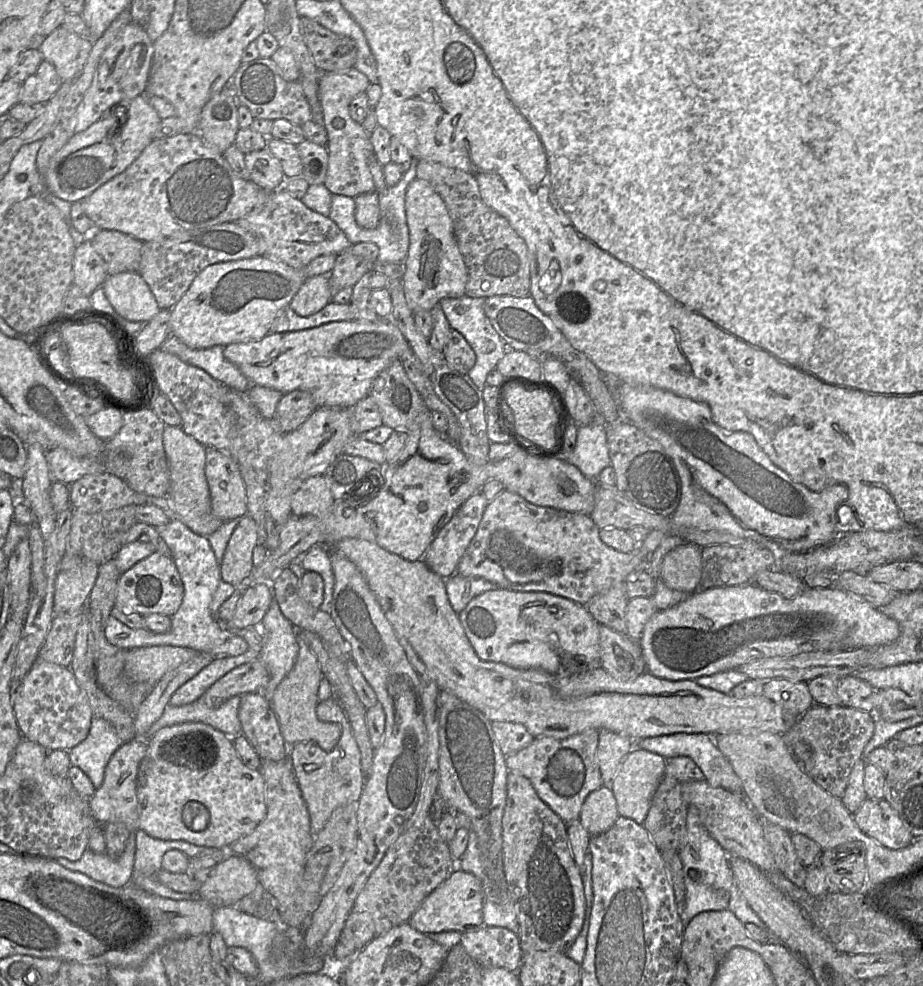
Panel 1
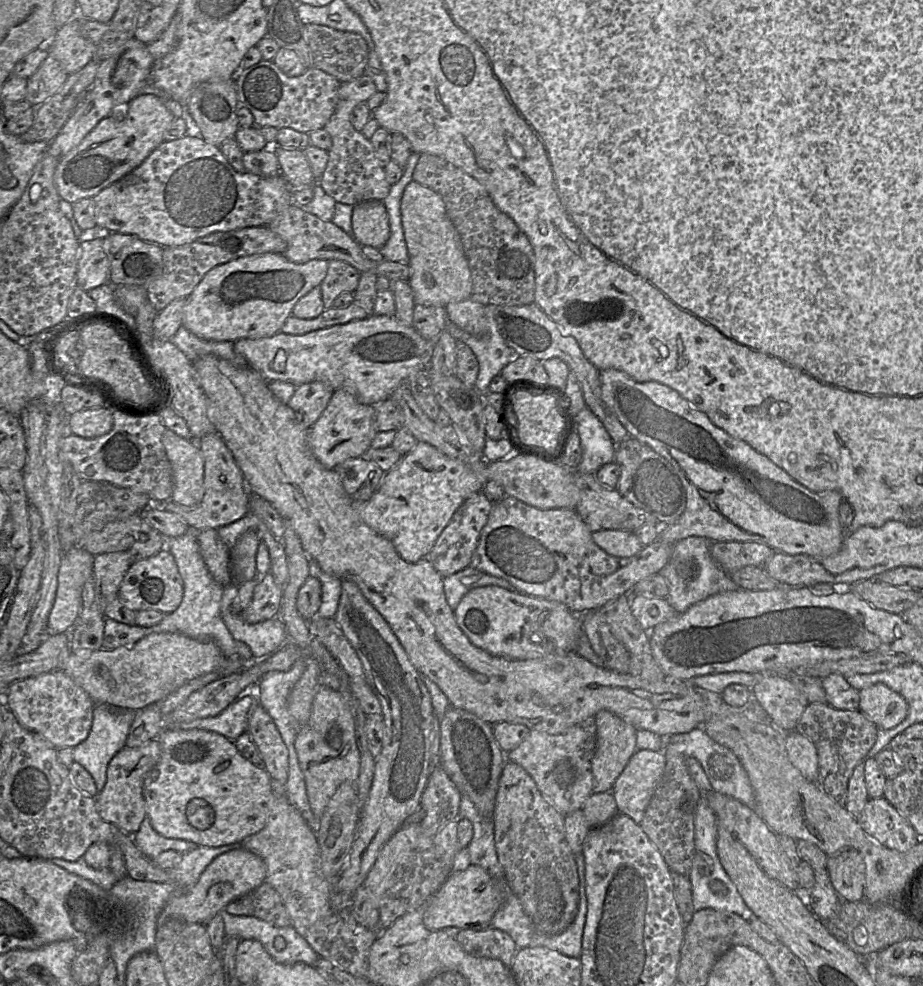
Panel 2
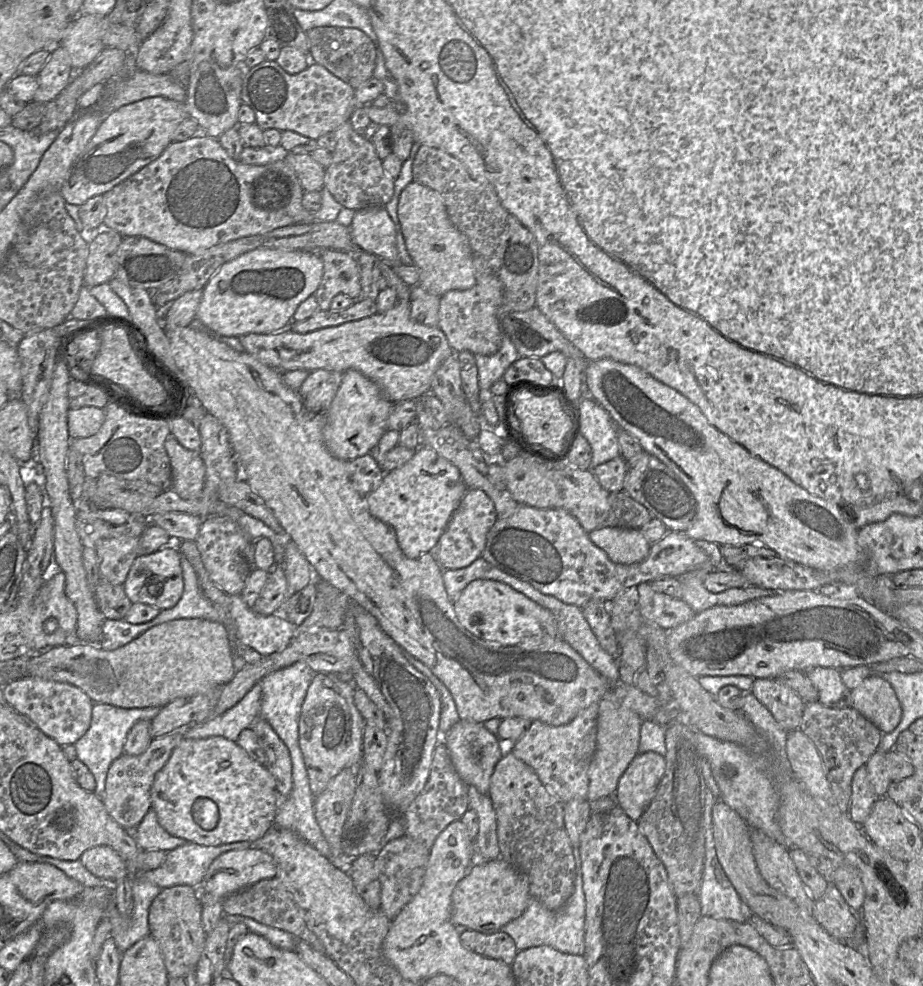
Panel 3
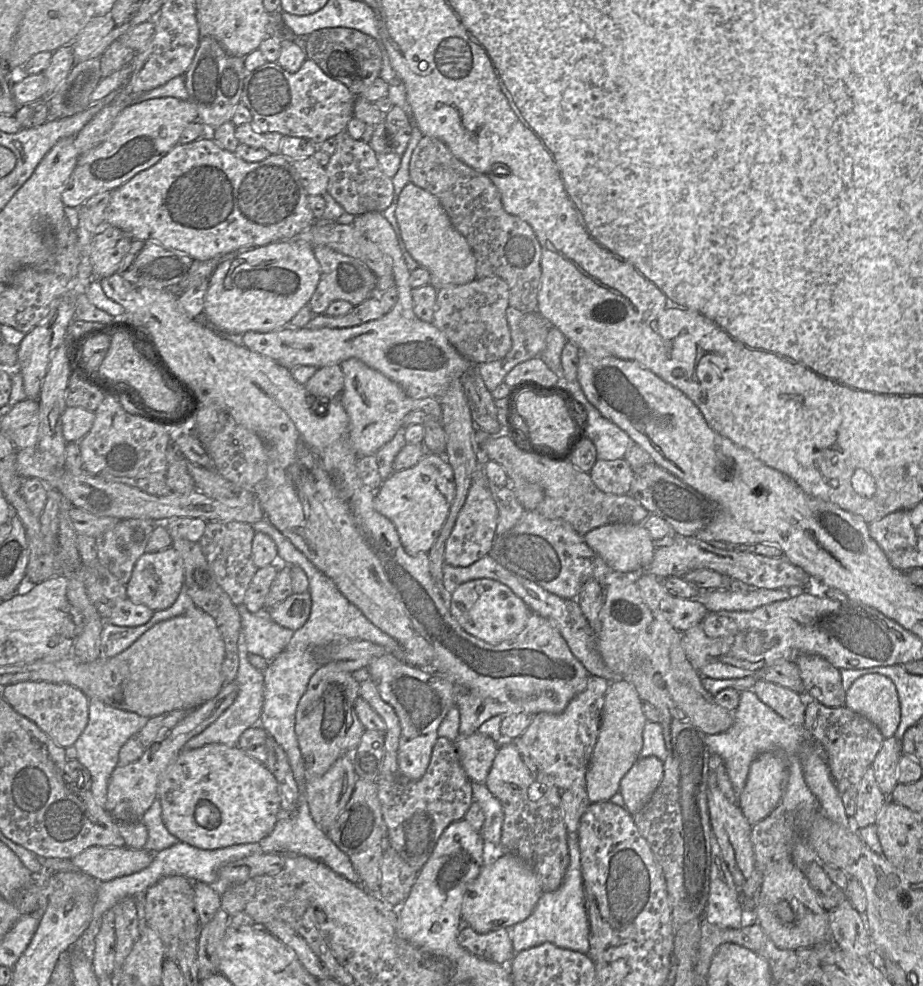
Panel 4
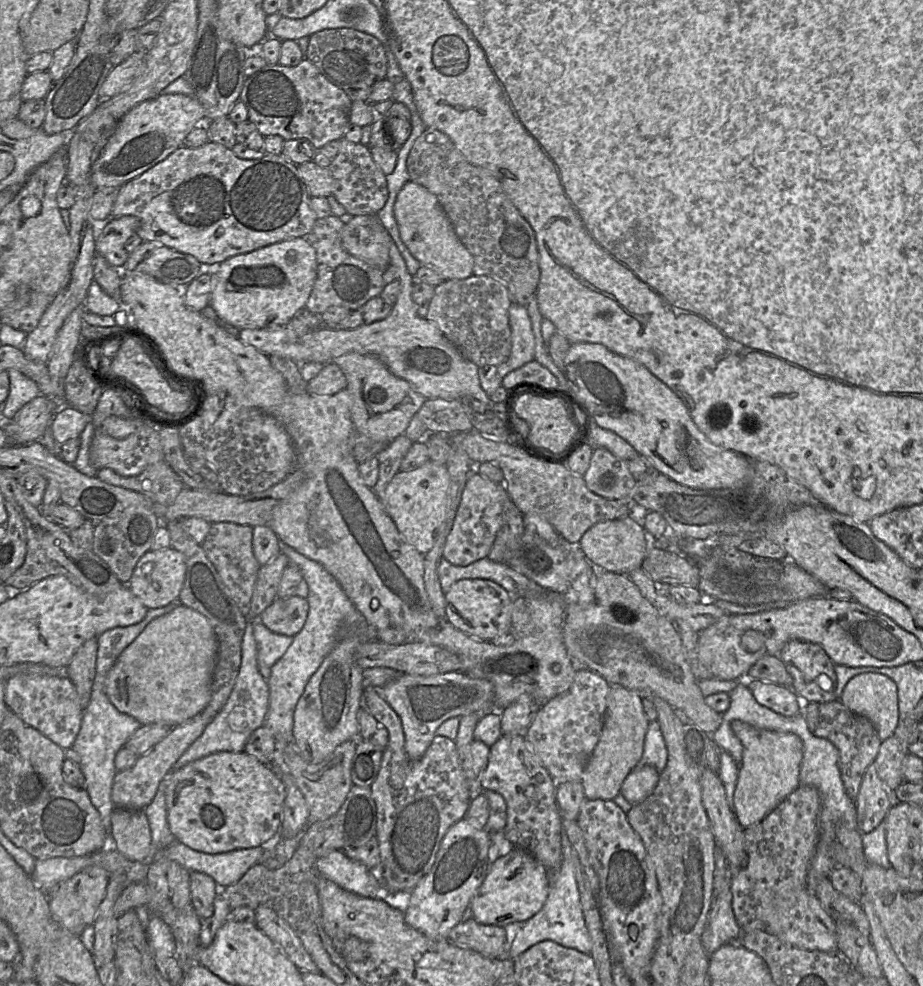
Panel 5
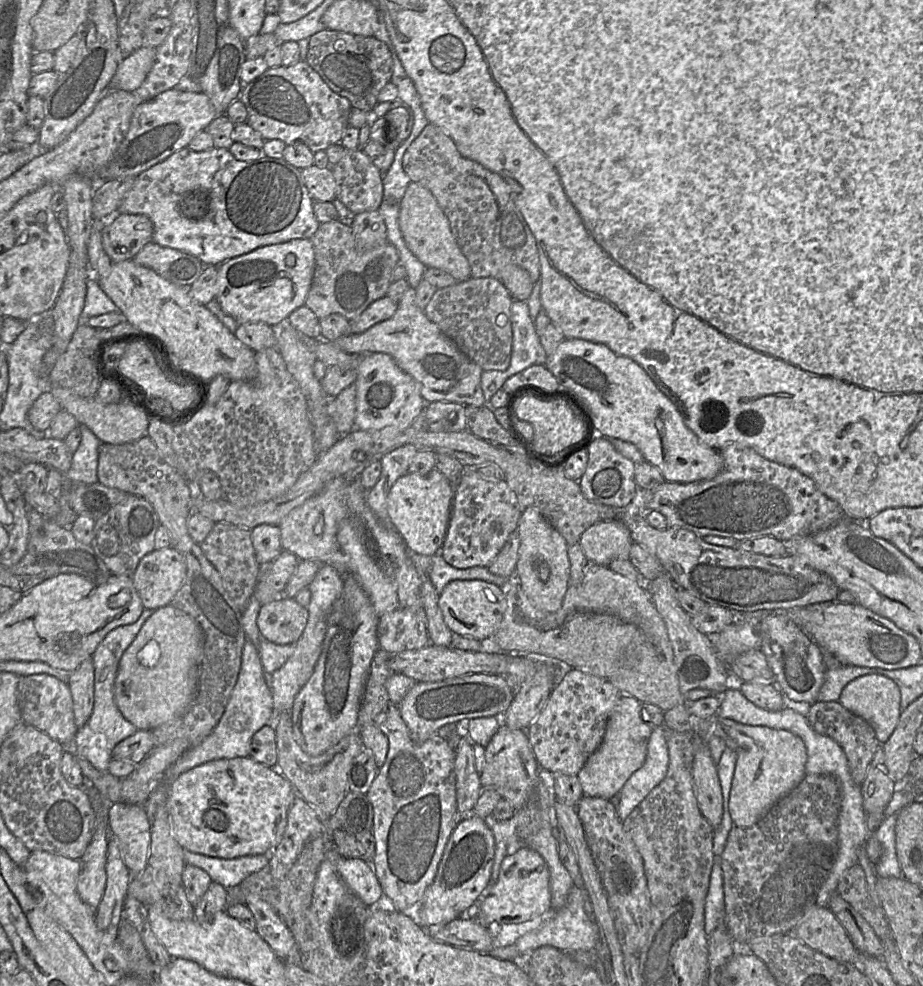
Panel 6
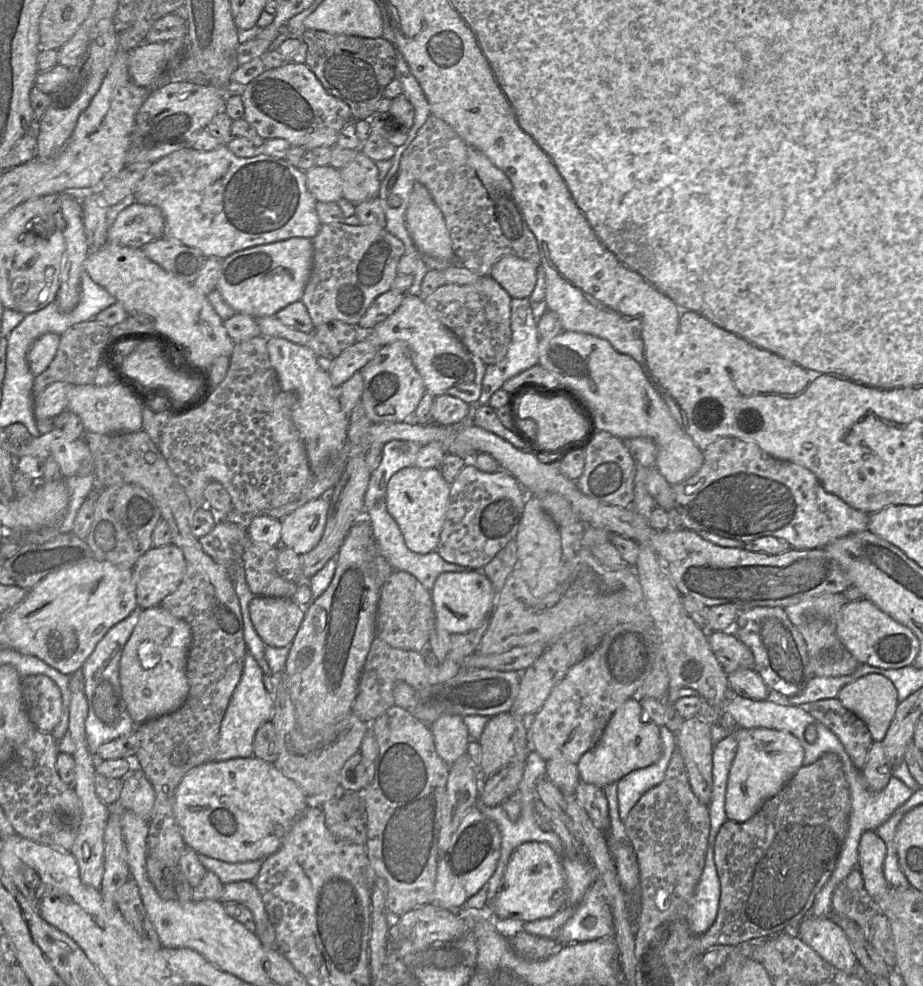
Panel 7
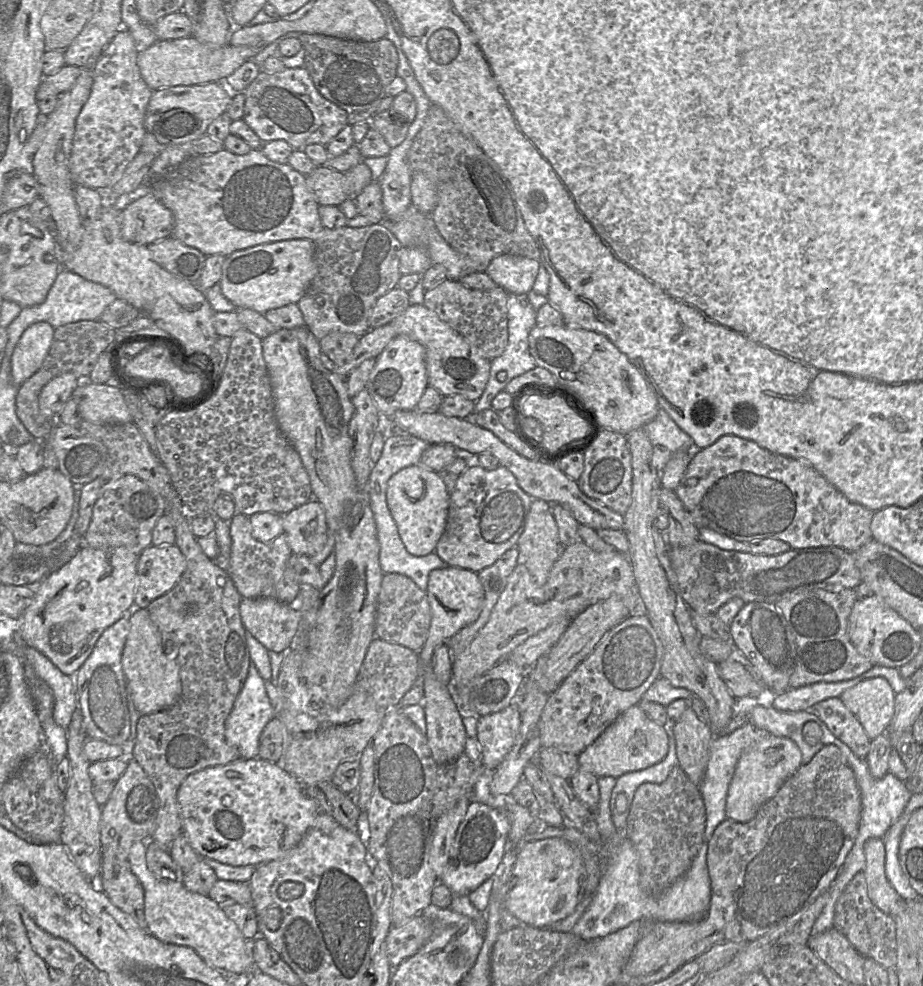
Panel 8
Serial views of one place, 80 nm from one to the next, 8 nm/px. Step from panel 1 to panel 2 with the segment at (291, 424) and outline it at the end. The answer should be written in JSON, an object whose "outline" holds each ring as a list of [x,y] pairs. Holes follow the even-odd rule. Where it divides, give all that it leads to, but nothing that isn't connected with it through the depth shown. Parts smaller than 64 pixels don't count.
{"outline":[[[314,381],[298,385],[287,405],[302,414],[307,428],[310,428],[327,407],[334,390],[326,384]]]}

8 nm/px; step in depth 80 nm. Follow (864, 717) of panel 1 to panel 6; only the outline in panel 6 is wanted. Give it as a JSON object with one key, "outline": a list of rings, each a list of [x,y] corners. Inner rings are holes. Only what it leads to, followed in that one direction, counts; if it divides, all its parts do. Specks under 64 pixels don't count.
{"outline":[[[839,701],[813,702],[808,709],[807,719],[814,731],[829,736],[841,746],[847,757],[852,779],[861,785],[875,752],[881,747],[872,726],[844,708]]]}

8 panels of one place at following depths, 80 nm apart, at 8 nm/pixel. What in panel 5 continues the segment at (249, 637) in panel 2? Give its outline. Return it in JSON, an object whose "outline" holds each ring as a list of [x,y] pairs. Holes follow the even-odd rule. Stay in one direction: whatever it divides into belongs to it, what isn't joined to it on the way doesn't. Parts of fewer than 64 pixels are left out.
{"outline":[[[259,618],[250,620],[250,623],[257,644],[258,662],[271,668],[285,654],[294,637],[272,632]]]}

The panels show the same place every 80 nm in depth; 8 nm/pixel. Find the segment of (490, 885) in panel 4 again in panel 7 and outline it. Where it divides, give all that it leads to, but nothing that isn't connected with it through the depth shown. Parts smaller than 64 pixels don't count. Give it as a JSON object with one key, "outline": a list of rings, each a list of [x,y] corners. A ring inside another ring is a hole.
{"outline":[[[526,842],[518,846],[510,857],[504,882],[492,902],[494,918],[526,923],[551,917],[565,905],[566,879],[561,856],[544,842]]]}

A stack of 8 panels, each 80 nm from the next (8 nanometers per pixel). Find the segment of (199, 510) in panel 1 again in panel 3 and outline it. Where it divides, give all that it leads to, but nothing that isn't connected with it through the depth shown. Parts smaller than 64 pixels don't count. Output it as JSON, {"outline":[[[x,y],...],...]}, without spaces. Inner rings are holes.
{"outline":[[[172,433],[167,436],[164,445],[170,459],[171,488],[184,500],[199,498],[206,473],[200,452],[183,447]]]}

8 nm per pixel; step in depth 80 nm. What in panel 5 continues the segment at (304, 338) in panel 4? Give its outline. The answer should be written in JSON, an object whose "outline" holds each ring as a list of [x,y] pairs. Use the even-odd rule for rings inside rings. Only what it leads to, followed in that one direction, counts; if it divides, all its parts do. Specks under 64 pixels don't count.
{"outline":[[[392,239],[389,243],[389,257],[390,265],[398,273],[400,292],[386,318],[349,330],[321,326],[302,336],[298,336],[286,326],[245,328],[239,331],[238,338],[267,356],[281,356],[299,364],[306,362],[326,364],[350,352],[375,356],[385,364],[391,373],[406,380],[417,393],[426,399],[455,400],[471,396],[483,403],[487,410],[491,410],[493,402],[480,385],[479,367],[466,359],[435,323],[418,315],[412,300],[414,285],[412,275],[408,272],[406,263]]]}

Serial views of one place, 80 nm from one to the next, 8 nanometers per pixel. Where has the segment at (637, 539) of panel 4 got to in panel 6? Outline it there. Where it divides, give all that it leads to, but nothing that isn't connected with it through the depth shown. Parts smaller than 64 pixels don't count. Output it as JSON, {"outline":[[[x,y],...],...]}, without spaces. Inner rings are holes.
{"outline":[[[619,520],[598,522],[580,537],[579,544],[590,563],[608,566],[613,560],[629,560],[633,541],[628,528]]]}

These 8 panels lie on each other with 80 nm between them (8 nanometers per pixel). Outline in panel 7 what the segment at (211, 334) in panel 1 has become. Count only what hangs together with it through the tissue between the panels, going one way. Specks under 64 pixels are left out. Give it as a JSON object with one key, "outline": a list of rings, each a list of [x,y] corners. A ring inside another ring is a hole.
{"outline":[[[305,237],[262,244],[235,252],[222,260],[220,277],[216,289],[235,312],[253,318],[275,316],[287,305],[301,300],[312,271],[313,243]]]}

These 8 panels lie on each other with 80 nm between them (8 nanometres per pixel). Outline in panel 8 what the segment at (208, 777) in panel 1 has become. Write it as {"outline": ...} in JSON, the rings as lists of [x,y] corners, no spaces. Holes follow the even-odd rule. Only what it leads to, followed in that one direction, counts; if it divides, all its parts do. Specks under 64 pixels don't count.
{"outline":[[[259,757],[238,759],[226,765],[206,767],[187,776],[178,790],[183,833],[201,858],[231,866],[259,866],[284,857],[303,838],[320,809],[305,793],[305,786],[279,762]]]}

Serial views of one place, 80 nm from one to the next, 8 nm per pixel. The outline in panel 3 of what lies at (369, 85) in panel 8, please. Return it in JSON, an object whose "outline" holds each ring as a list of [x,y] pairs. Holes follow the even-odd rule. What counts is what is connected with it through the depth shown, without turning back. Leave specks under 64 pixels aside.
{"outline":[[[315,27],[307,31],[309,58],[331,74],[357,89],[370,80],[376,67],[376,48],[362,31],[349,27]]]}

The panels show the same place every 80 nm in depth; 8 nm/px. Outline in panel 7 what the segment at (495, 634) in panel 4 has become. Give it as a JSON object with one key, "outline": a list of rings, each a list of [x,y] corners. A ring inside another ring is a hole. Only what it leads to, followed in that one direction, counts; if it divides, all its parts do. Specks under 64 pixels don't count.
{"outline":[[[482,570],[441,573],[430,593],[434,610],[434,626],[446,630],[451,635],[479,628],[485,620],[489,619],[498,596]]]}

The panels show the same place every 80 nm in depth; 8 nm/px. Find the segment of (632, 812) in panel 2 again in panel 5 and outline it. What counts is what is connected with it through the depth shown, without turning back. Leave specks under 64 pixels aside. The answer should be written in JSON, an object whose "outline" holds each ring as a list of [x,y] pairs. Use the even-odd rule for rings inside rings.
{"outline":[[[650,765],[632,770],[622,782],[620,793],[633,806],[644,801],[656,787],[660,773]]]}

